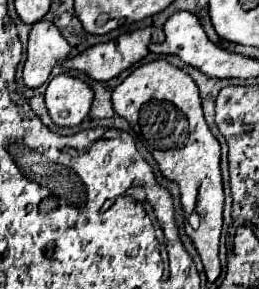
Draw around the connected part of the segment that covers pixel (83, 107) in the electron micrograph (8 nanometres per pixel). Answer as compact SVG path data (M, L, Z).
M68 74L54 76L46 88L46 108L56 126L80 126L90 112L92 88Z

